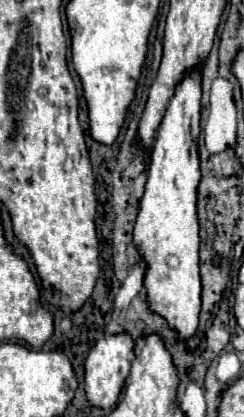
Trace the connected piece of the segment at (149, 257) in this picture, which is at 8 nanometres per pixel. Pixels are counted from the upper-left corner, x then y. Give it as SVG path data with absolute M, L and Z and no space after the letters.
M195 70L187 74L175 90L169 102L165 118L157 130L157 140L149 158L149 180L145 194L139 202L139 214L133 230L133 244L137 248L139 260L147 264L143 278L143 288L147 292L149 310L167 320L169 328L177 330L179 340L185 342L195 336L201 312L201 278L199 278L199 224L197 224L197 184L201 178L199 156L197 156L197 136L199 136L199 112L201 112L201 72Z

